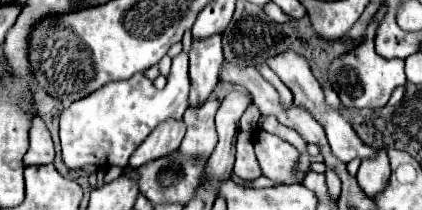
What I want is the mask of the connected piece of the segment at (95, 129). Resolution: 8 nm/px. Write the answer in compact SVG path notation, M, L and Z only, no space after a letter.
M180 52L172 59L168 84L156 90L154 84L140 72L130 80L110 82L90 96L70 104L60 116L60 143L64 164L68 168L82 166L120 166L126 168L130 154L144 138L166 118L182 118L188 108L188 56Z

